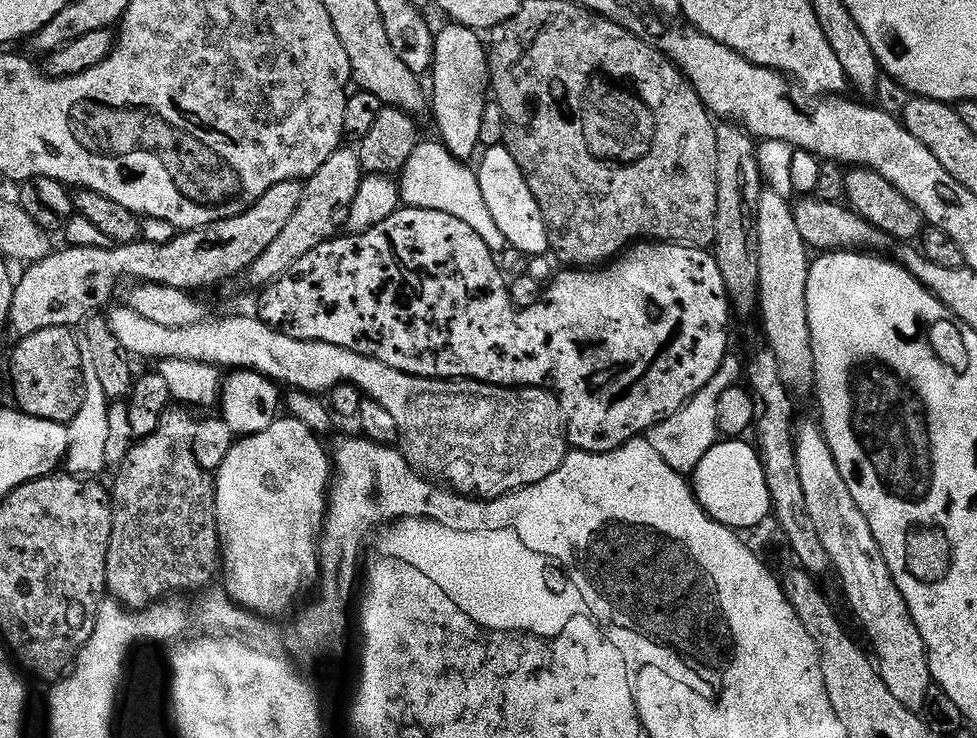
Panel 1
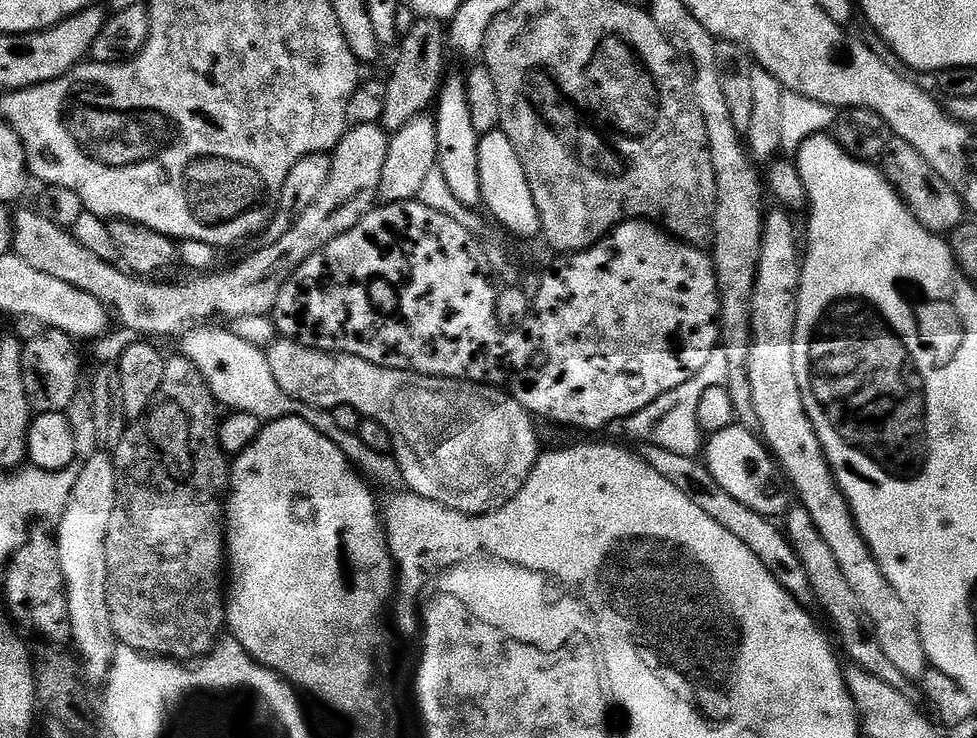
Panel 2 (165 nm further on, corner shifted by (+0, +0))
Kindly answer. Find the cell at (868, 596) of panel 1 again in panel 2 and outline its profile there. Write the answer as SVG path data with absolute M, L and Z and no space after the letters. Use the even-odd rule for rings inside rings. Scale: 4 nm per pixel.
M784 210L769 211L764 222L764 241L760 247L758 258L758 274L752 295L752 354L748 363L750 374L750 388L754 390L754 406L758 421L758 430L762 435L766 447L778 463L784 467L788 480L794 491L800 495L799 503L814 518L814 526L818 526L818 534L826 538L826 546L830 546L838 566L842 566L842 575L846 582L850 582L850 590L858 594L860 604L864 607L864 614L868 623L874 629L874 635L880 645L886 650L886 656L899 670L905 681L923 681L924 675L930 671L928 655L922 646L920 631L912 612L898 598L894 586L882 574L882 566L874 558L866 538L860 532L858 522L848 505L844 491L838 486L836 476L824 453L822 442L814 430L808 417L808 411L802 398L802 390L798 386L798 374L794 374L794 330L796 329L796 315L798 314L798 298L800 297L800 269L802 267L801 249L796 249L796 224L791 215Z

